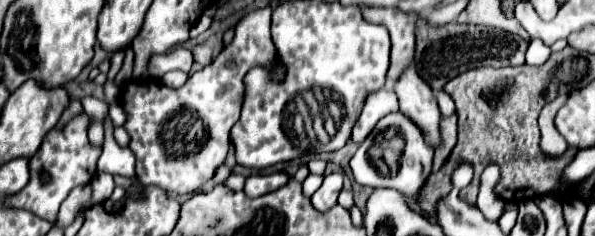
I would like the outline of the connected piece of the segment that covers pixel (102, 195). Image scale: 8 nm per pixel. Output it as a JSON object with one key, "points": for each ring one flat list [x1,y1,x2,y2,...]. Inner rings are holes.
{"points":[[99,172,97,178,93,178,91,186,93,186,93,196,95,196,93,204,97,204,97,202,105,202,111,196,111,192,115,188,115,182,113,182,113,176]]}

